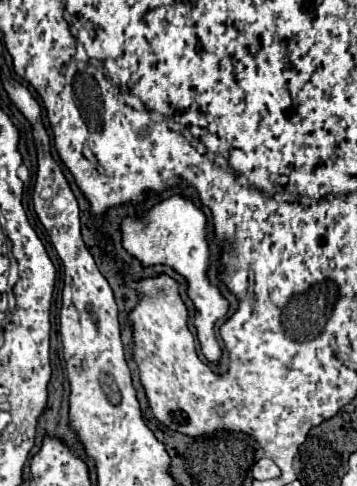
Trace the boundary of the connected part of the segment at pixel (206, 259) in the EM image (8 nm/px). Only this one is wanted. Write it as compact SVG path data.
M173 194L167 200L161 200L155 204L155 214L151 218L151 224L143 230L131 232L127 228L127 222L121 224L121 244L143 268L149 266L169 266L177 274L181 274L187 280L187 296L193 302L193 308L197 310L193 318L193 326L197 330L197 340L201 346L201 354L207 362L217 364L221 360L221 348L215 338L215 322L221 320L227 314L229 302L223 298L219 286L211 284L207 272L211 266L211 250L207 242L207 216L205 212L191 202L191 198Z

